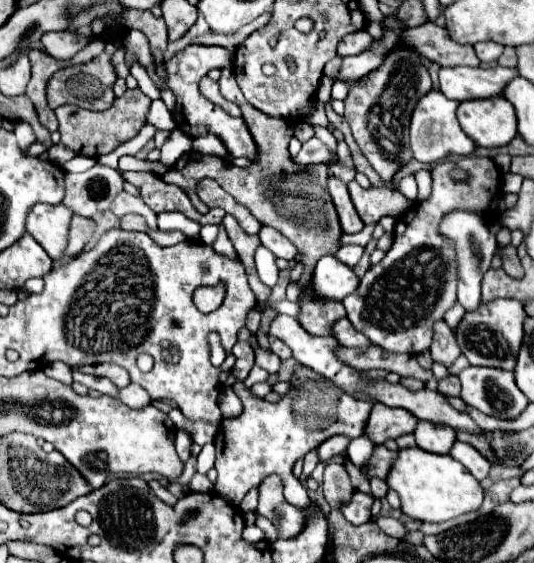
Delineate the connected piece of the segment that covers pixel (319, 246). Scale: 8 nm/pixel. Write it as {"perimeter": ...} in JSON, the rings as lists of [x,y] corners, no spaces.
{"perimeter":[[[231,68],[221,70],[219,86],[221,86],[221,94],[241,108],[243,120],[253,136],[253,142],[257,144],[257,158],[251,162],[251,166],[237,168],[237,166],[225,162],[223,158],[205,156],[205,154],[199,154],[197,150],[189,150],[179,158],[179,162],[169,172],[163,174],[163,180],[167,184],[179,186],[181,190],[187,190],[187,196],[189,196],[191,204],[195,206],[195,210],[199,214],[207,214],[207,206],[199,200],[199,196],[195,194],[195,188],[197,188],[199,180],[215,178],[219,182],[219,186],[225,192],[229,192],[239,204],[243,204],[261,224],[271,226],[271,228],[279,230],[283,236],[287,236],[297,246],[297,250],[301,254],[301,262],[303,262],[303,276],[299,280],[301,312],[299,312],[297,320],[309,334],[329,336],[331,322],[337,322],[339,318],[345,316],[343,304],[337,300],[305,296],[305,290],[309,288],[311,278],[313,278],[315,264],[319,262],[319,258],[323,258],[327,254],[335,254],[341,248],[341,236],[343,236],[335,206],[331,202],[331,196],[327,194],[327,178],[329,178],[327,164],[311,164],[311,166],[295,164],[289,154],[289,128],[293,128],[293,122],[285,120],[285,118],[267,116],[267,114],[255,110],[249,102],[245,102],[243,94],[235,82],[235,76],[231,74]]]}

